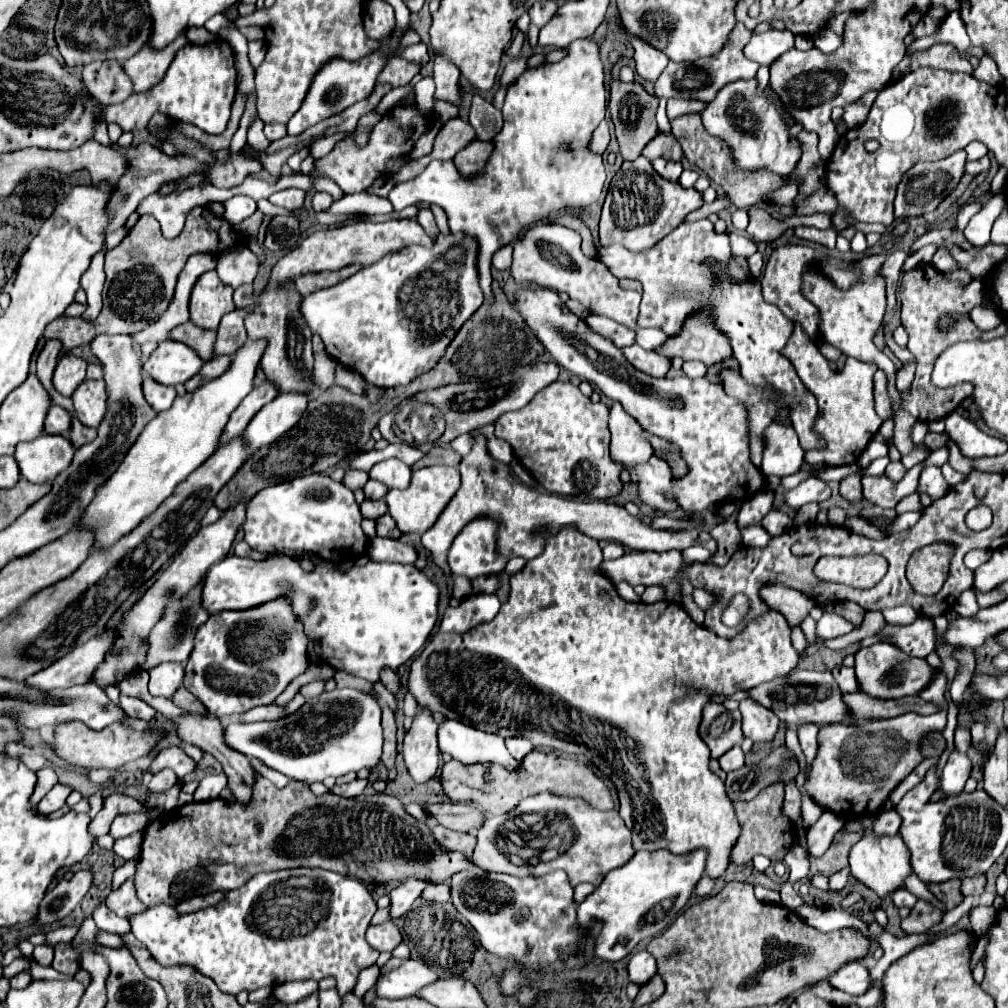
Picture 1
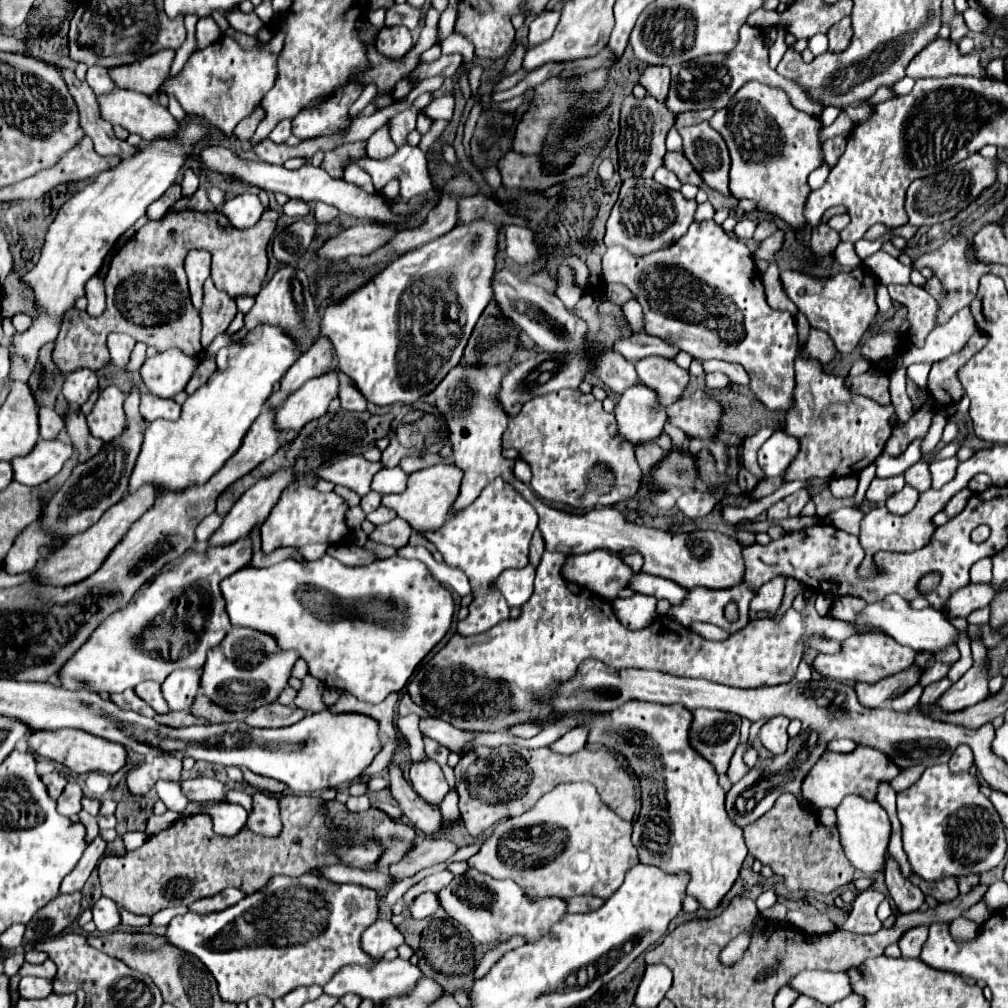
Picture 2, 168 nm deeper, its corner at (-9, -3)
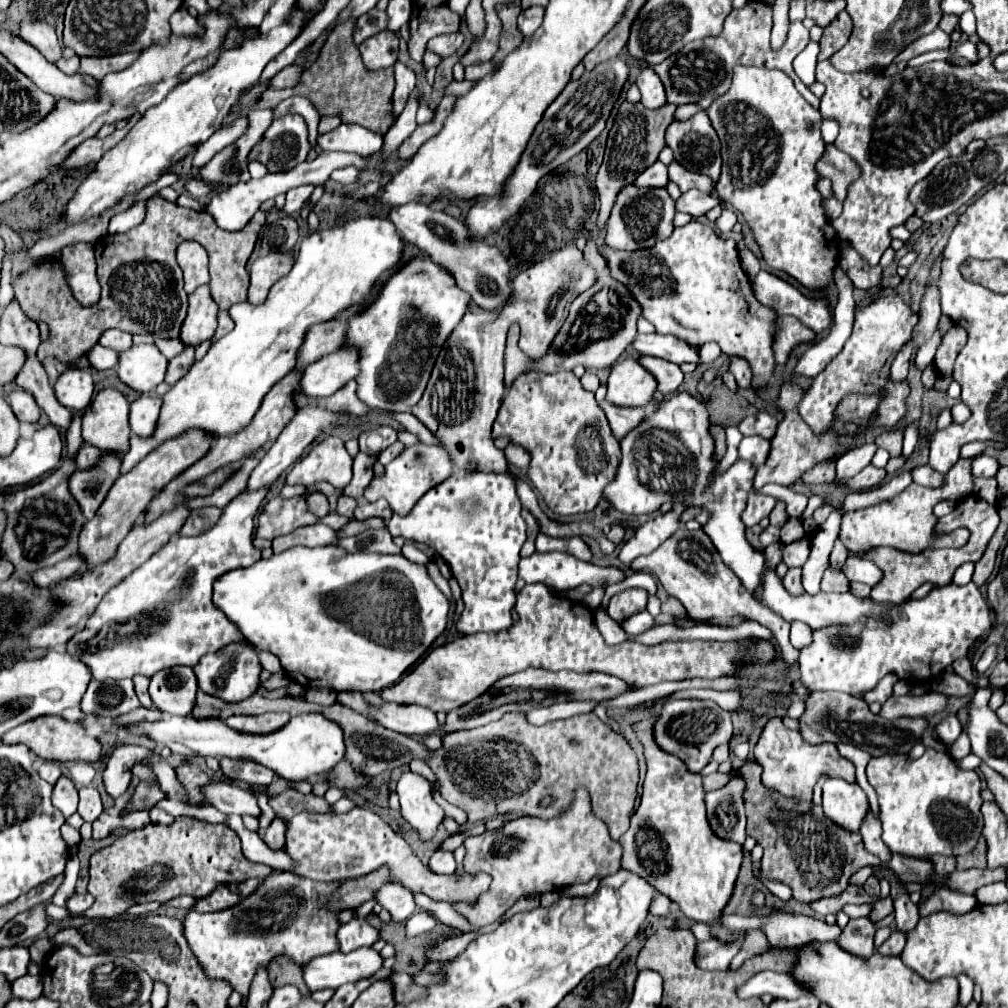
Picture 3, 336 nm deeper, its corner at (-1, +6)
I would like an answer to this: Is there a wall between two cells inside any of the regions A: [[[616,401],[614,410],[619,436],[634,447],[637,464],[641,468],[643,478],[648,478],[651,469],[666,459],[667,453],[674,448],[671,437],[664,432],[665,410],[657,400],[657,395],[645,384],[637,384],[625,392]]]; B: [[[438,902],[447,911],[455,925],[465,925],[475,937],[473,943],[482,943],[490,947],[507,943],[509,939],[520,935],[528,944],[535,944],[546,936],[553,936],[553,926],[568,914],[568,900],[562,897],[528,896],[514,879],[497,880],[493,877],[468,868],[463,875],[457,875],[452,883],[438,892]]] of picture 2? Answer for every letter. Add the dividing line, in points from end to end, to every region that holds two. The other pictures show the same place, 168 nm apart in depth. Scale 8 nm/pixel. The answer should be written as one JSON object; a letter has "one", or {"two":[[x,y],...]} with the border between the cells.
{"A":{"two":[[663,431],[655,439],[639,443],[634,448]]},"B":"one"}

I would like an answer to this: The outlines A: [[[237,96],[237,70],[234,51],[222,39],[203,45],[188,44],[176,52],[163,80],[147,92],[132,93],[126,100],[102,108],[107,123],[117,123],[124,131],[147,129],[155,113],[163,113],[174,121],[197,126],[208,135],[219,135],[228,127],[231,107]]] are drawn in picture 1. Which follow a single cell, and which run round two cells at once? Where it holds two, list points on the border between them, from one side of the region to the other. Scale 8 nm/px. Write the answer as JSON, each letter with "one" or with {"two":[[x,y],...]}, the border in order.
{"A":"one"}

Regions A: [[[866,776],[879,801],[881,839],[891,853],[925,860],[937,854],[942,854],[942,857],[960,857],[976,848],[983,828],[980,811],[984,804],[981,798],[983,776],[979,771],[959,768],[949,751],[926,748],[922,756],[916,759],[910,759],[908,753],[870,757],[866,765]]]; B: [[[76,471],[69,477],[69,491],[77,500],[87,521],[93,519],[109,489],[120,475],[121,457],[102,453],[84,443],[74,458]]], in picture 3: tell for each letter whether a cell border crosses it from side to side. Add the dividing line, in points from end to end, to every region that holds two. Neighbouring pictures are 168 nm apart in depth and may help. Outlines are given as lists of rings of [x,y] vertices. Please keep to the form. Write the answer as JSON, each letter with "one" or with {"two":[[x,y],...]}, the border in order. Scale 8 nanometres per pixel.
{"A":"one","B":{"two":[[102,453],[94,466],[76,470]]}}

